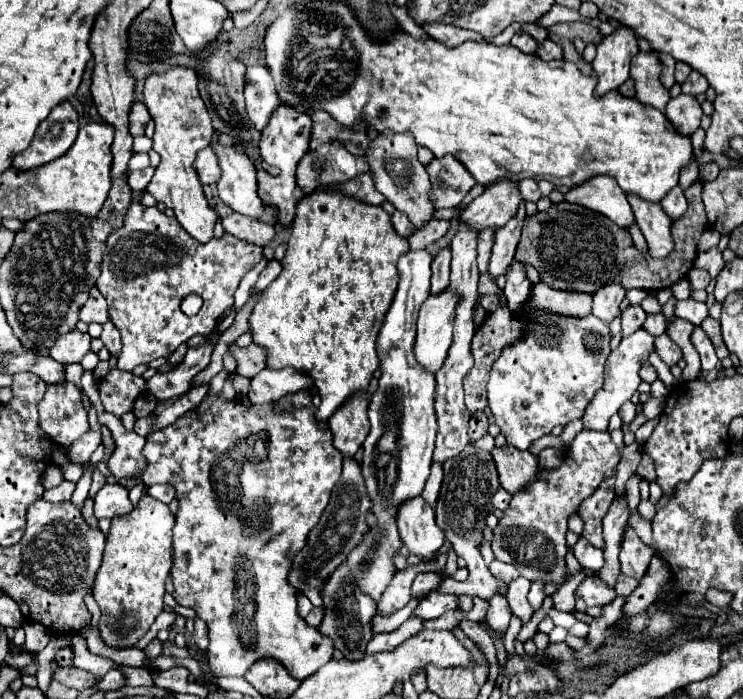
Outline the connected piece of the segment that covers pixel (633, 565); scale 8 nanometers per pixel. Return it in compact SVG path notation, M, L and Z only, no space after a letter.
M626 526L624 538L622 538L622 544L620 544L622 574L640 580L640 576L644 576L652 556L654 556L654 552L646 544L642 544L642 540L632 530L632 526Z

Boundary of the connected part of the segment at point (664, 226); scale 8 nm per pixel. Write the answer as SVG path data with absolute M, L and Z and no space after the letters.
M626 194L632 206L636 224L640 226L646 242L648 252L654 258L666 258L672 252L672 236L670 236L670 218L662 210L660 204L652 204L642 200L636 194Z

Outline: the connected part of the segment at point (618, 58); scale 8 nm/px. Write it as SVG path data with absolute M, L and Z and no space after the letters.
M618 26L612 36L606 36L598 44L592 68L598 76L598 86L594 96L604 96L606 92L618 90L630 76L630 60L638 52L638 42L634 30Z

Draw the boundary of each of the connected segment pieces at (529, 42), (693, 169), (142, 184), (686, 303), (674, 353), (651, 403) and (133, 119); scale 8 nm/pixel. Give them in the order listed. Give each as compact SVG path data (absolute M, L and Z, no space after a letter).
M520 32L514 34L514 38L510 40L510 44L516 46L518 50L526 52L526 54L534 54L536 48L538 48L538 42L536 42L532 36L528 36L528 34L520 34Z
M692 159L689 165L683 168L680 172L679 186L683 190L686 190L698 179L699 165L695 159Z
M148 166L148 168L144 168L144 170L132 172L130 178L128 178L128 184L130 184L130 188L132 188L134 192L142 192L142 190L150 184L152 176L154 176L154 168Z
M692 298L680 300L680 302L676 302L676 316L692 322L694 326L700 326L702 320L708 316L708 306L704 302L696 302Z
M662 334L656 338L656 354L668 364L668 366L674 366L678 364L678 360L682 358L682 350L678 348L678 344L674 344L670 340L668 334Z
M651 397L646 403L644 403L642 412L647 420L658 417L664 409L664 401Z
M136 102L130 110L130 134L132 136L144 134L144 128L148 122L150 122L150 114L148 114L146 106L142 102Z

